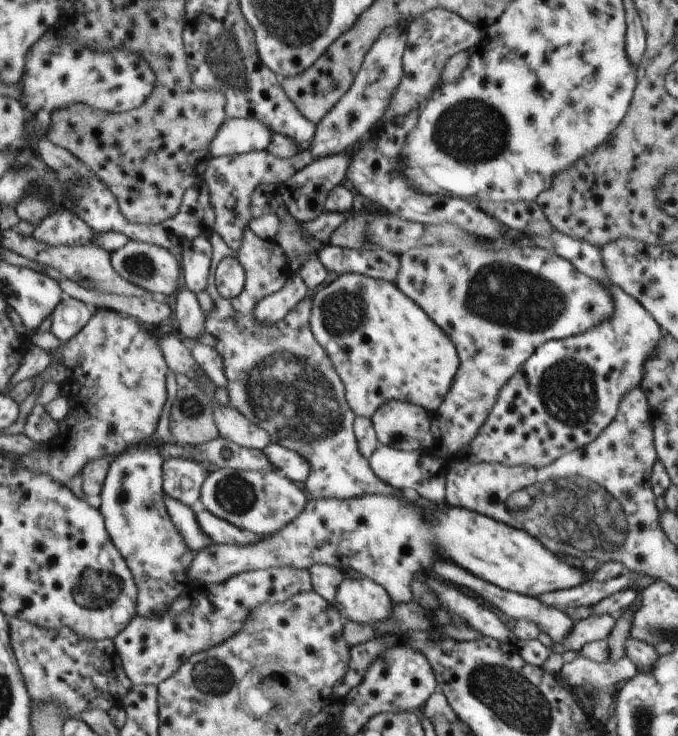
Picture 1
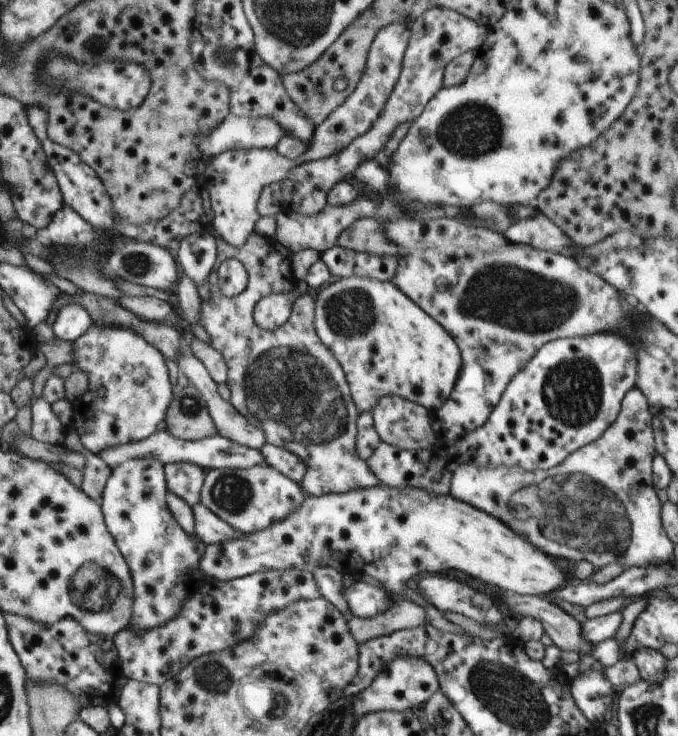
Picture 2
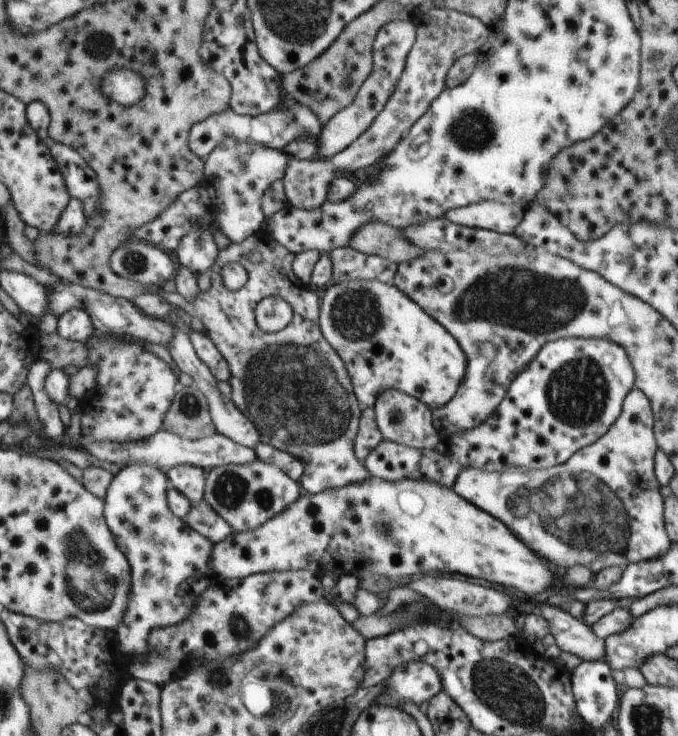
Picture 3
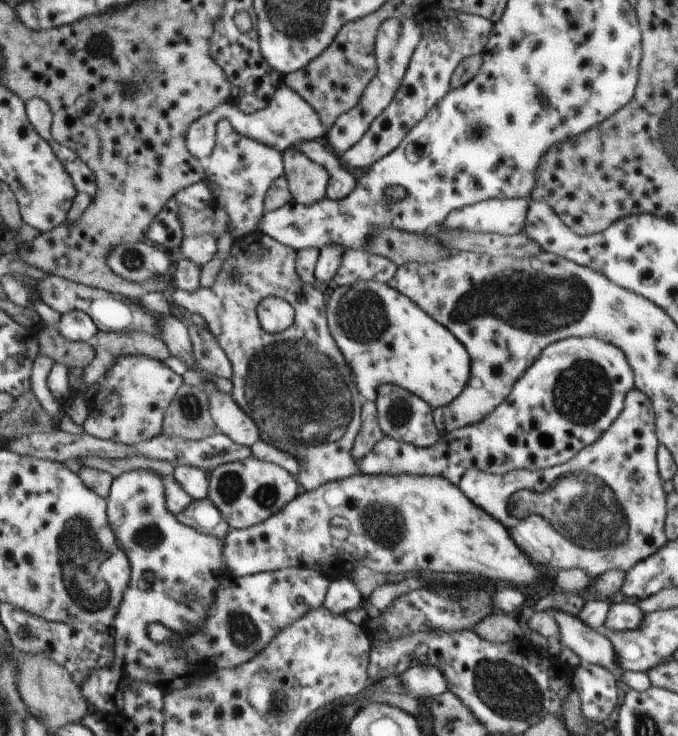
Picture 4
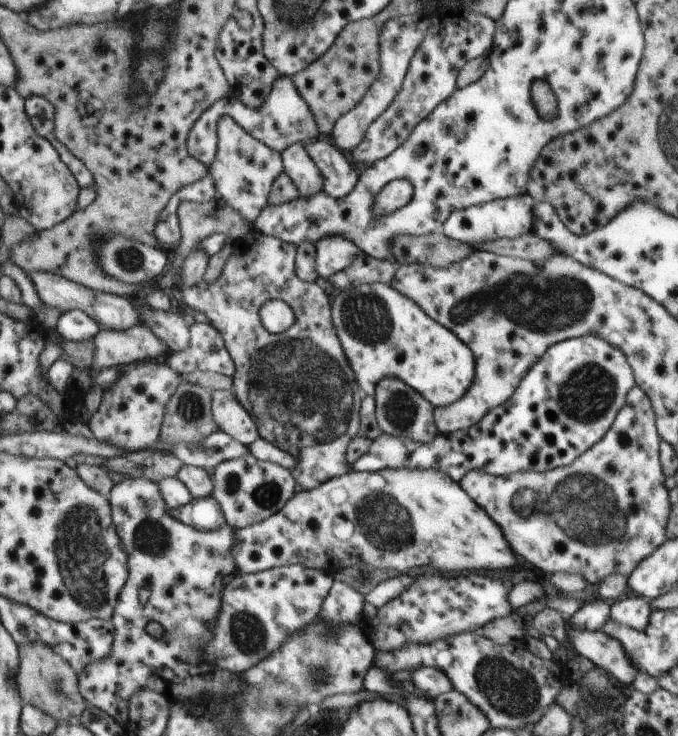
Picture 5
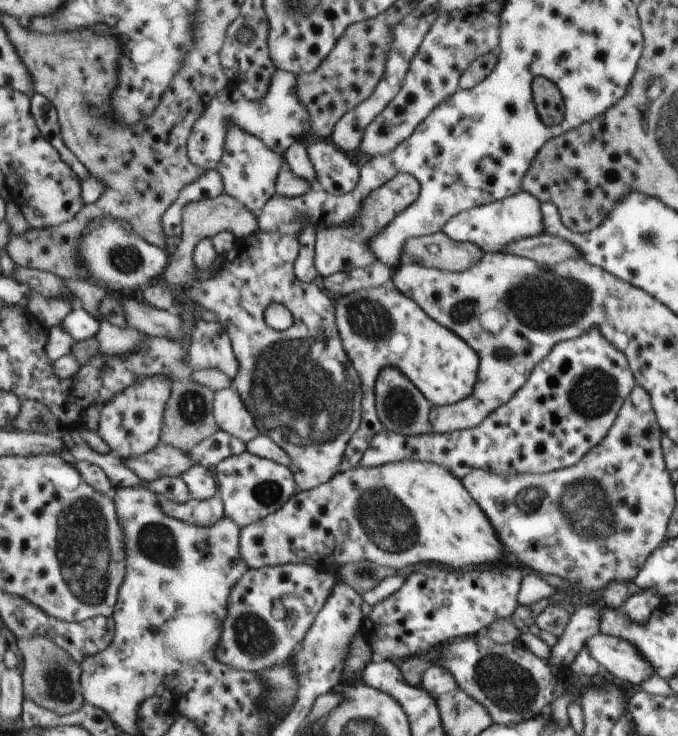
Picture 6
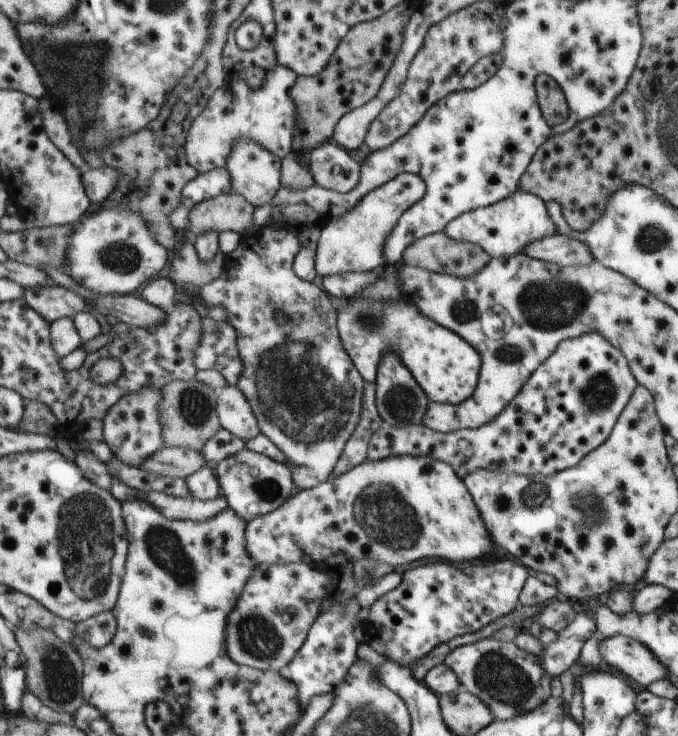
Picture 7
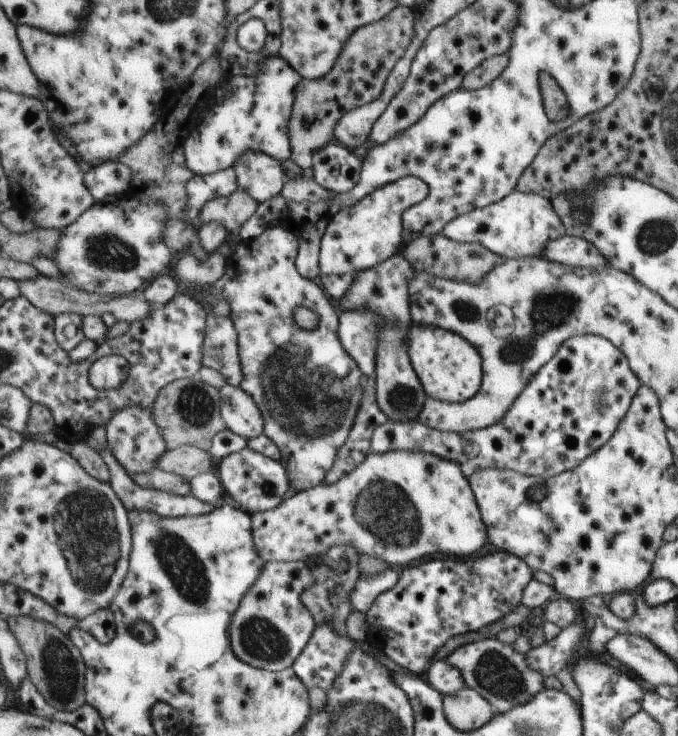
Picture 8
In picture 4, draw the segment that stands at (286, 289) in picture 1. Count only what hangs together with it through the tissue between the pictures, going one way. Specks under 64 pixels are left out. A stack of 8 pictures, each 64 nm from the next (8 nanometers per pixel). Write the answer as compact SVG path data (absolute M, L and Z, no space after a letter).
M267 297L257 306L257 317L264 331L277 334L293 324L294 310L279 297Z

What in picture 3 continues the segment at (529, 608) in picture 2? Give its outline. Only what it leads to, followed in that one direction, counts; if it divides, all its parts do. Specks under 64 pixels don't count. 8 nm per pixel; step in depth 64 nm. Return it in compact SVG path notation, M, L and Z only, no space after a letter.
M540 602L532 610L547 620L549 633L553 636L557 648L563 652L575 654L582 661L605 663L605 645L603 638L597 638L590 626L582 623L559 607Z

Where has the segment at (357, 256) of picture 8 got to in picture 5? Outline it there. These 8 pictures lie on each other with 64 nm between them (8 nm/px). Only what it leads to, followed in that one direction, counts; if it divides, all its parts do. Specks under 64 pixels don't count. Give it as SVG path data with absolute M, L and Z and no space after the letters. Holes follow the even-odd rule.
M397 178L397 180L391 181L383 186L374 199L373 214L375 214L375 218L387 216L409 204L411 196L413 196L413 186L407 182L407 178ZM325 236L317 240L314 247L314 268L322 282L332 274L347 268L355 256L363 254L363 250L357 244L341 236Z

